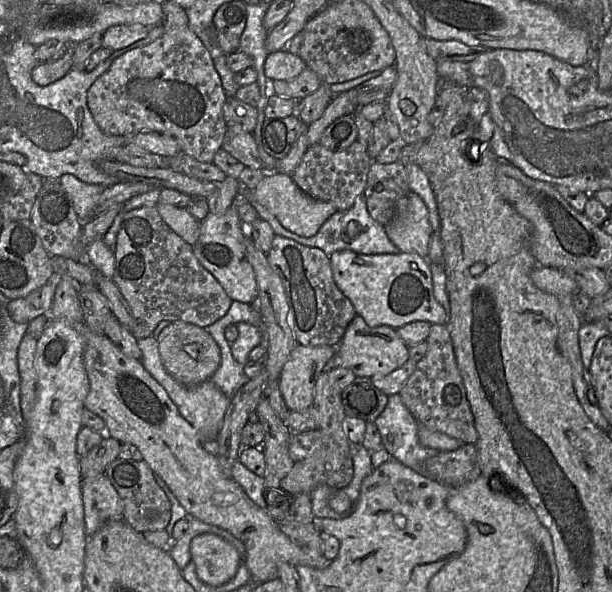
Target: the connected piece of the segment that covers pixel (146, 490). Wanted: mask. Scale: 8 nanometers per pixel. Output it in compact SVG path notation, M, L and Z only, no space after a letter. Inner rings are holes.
M119 456L108 465L104 473L121 498L123 519L134 530L144 533L166 529L171 519L171 503L156 483L154 472L144 460L123 459Z

